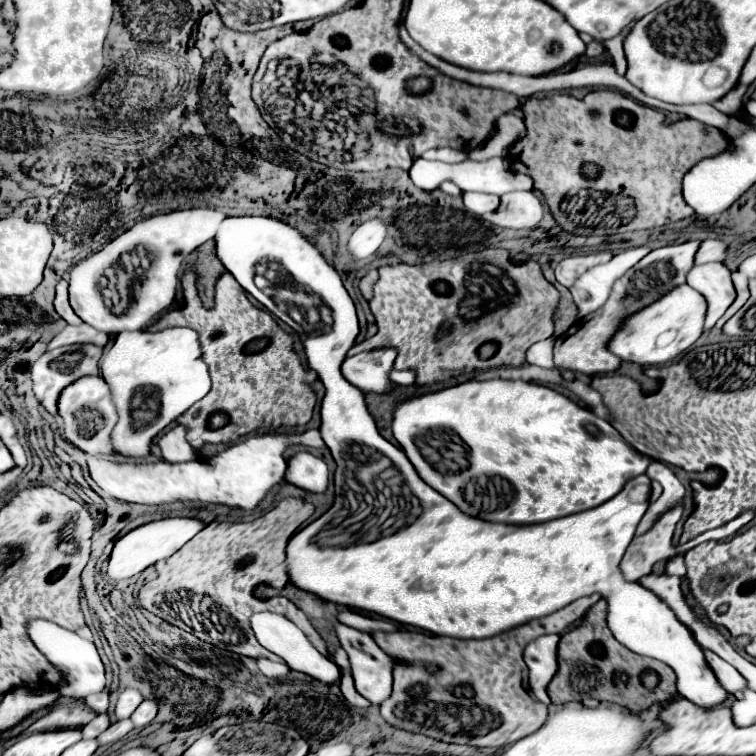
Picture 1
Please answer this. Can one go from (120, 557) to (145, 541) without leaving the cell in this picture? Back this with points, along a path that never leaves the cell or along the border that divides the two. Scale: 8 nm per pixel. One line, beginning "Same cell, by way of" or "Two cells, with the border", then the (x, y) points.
Same cell, by way of (135, 552)

